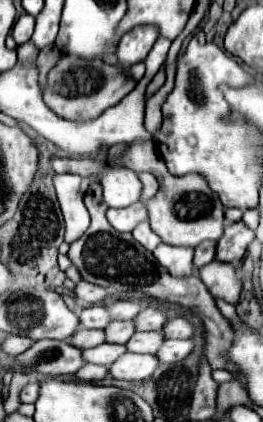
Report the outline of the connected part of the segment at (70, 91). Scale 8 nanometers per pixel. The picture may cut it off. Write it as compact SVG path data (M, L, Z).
M64 55L48 71L42 97L44 97L44 103L58 117L70 119L70 121L86 121L86 119L96 119L108 107L114 107L116 103L120 103L134 89L134 85L136 83L128 79L124 71L114 65L108 65L100 59L80 59L80 57Z

